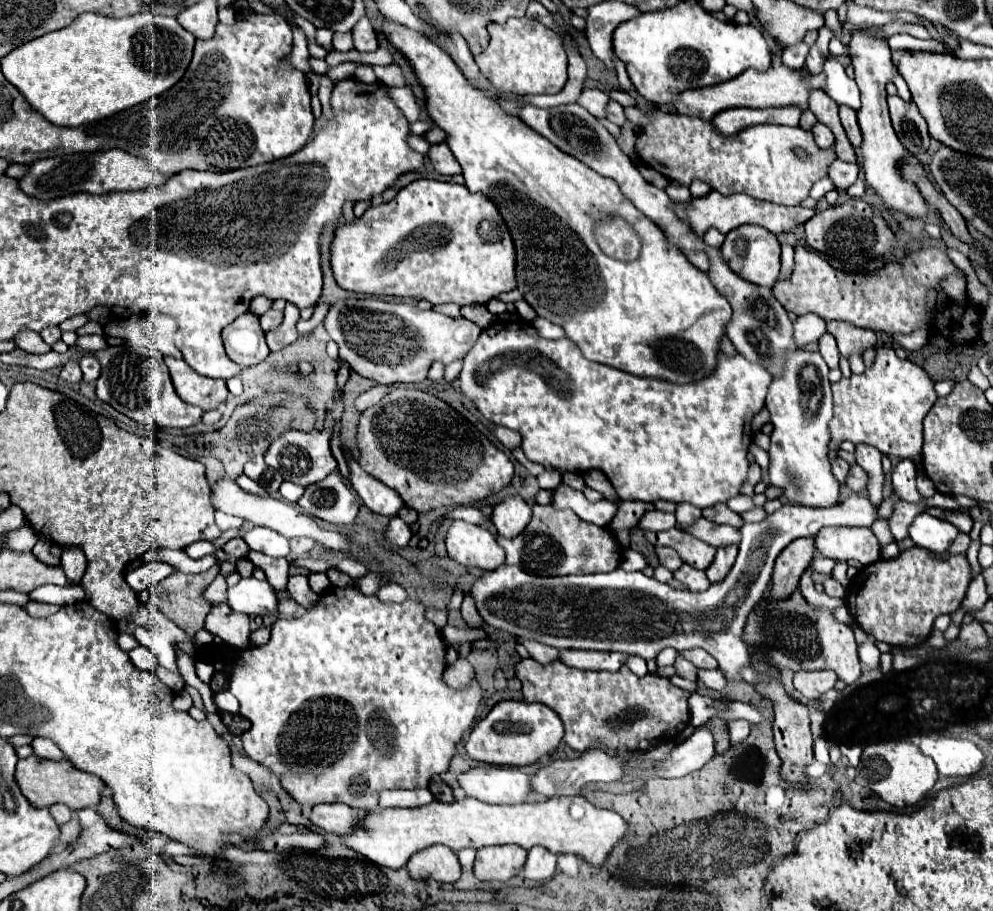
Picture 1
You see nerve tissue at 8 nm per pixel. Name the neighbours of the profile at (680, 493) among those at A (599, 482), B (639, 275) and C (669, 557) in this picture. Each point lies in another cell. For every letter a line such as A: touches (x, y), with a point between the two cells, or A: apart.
A: touches (607, 479)
B: touches (640, 375)
C: apart

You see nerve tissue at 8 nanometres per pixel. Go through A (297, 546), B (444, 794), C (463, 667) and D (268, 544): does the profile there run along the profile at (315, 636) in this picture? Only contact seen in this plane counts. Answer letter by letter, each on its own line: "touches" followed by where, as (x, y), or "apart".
A: apart
B: touches (430, 779)
C: touches (453, 687)
D: apart

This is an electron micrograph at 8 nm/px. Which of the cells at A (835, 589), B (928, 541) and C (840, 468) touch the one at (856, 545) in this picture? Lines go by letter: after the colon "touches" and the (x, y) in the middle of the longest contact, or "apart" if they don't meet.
A: apart
B: apart
C: apart

